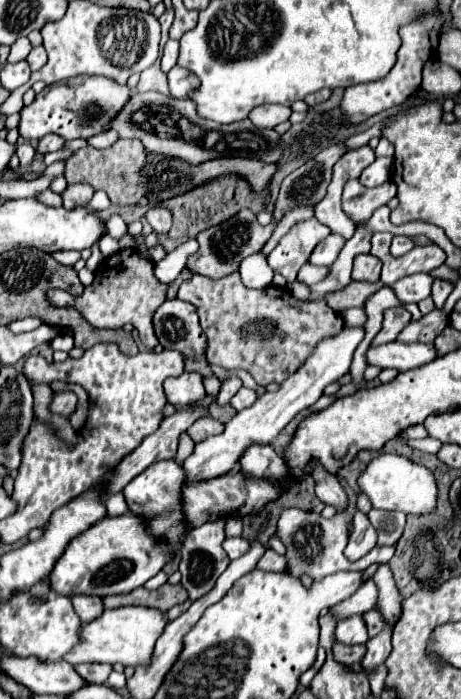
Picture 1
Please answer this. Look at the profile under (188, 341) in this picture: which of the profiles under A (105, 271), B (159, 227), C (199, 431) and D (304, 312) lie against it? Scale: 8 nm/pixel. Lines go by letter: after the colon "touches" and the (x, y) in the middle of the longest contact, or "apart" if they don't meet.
A: touches (152, 323)
B: apart
C: apart
D: touches (199, 325)

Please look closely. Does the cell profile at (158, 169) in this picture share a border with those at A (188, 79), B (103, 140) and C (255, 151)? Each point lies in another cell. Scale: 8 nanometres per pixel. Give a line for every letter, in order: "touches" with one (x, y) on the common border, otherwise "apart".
A: apart
B: touches (104, 149)
C: touches (196, 163)

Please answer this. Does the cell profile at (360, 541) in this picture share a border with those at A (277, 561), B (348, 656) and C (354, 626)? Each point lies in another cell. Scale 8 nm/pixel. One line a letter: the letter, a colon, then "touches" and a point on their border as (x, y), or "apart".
A: apart
B: apart
C: apart

